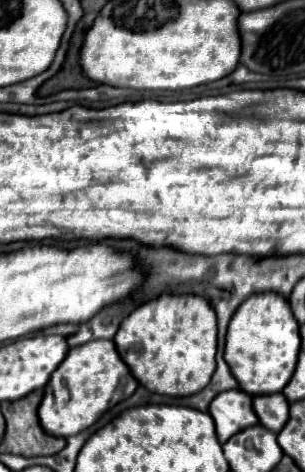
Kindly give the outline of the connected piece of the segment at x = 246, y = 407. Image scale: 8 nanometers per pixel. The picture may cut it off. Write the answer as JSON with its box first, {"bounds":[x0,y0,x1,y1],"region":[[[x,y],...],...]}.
{"bounds":[209,389,259,443],"region":[[[241,389],[223,391],[211,401],[209,415],[215,421],[217,435],[221,435],[219,437],[221,443],[225,443],[229,437],[243,431],[245,427],[259,423],[251,401],[253,401],[253,397],[245,395],[245,391],[241,391]]]}

